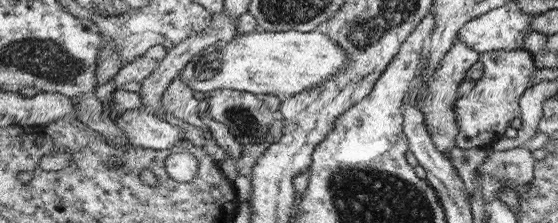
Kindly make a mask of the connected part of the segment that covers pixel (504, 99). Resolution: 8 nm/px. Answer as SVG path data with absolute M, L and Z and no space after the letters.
M495 50L479 55L479 61L483 64L483 77L476 81L474 88L455 102L455 119L459 127L459 134L455 138L455 147L461 149L488 148L506 135L507 127L516 118L520 117L519 99L527 90L533 87L531 74L535 73L536 64L529 51Z

